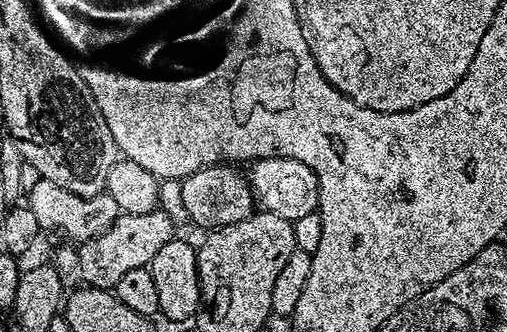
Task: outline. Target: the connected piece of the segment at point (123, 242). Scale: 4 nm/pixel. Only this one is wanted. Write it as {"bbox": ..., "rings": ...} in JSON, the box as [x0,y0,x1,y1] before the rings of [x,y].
{"bbox":[76,209,175,291],"rings":[[[160,209],[143,215],[120,215],[103,233],[99,233],[95,238],[87,240],[76,248],[78,250],[77,271],[81,274],[80,282],[86,287],[98,287],[104,291],[116,288],[118,281],[127,273],[131,273],[131,269],[149,266],[155,253],[159,253],[159,249],[163,249],[167,241],[174,239],[173,230],[175,230],[173,219],[167,217],[167,213]]]}

